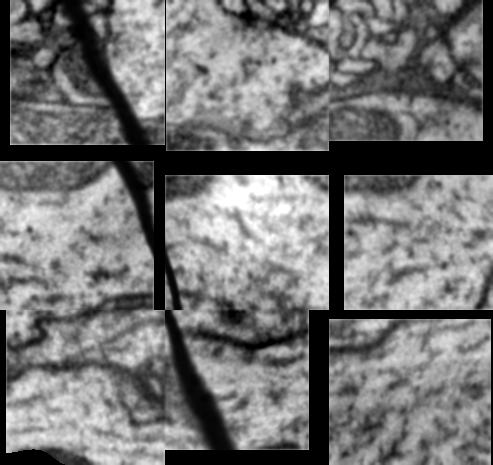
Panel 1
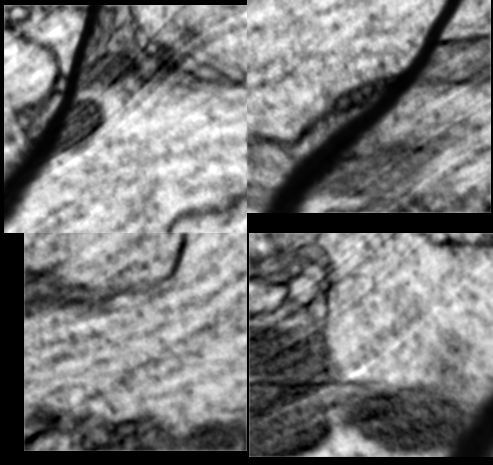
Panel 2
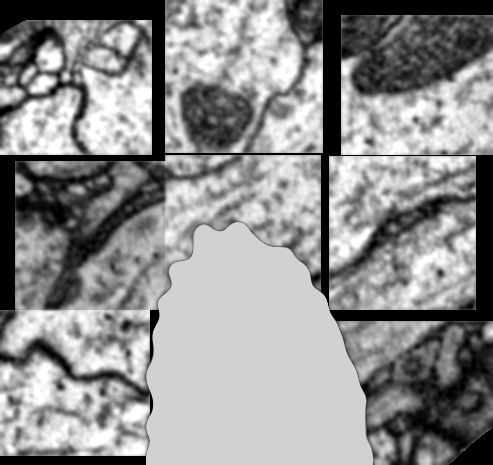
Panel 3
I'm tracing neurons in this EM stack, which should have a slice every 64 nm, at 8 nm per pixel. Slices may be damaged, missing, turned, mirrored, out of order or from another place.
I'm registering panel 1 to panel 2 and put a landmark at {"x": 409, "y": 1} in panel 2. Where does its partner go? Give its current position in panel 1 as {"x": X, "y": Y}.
{"x": 182, "y": 245}

